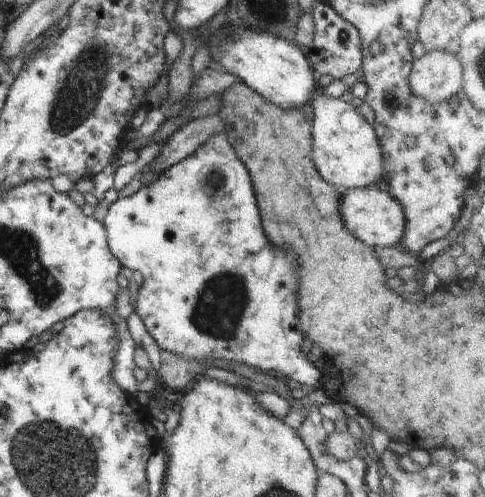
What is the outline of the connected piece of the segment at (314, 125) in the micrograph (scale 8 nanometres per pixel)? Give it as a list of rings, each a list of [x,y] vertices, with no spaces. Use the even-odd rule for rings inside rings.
[[[325,93],[312,100],[311,136],[312,161],[320,177],[339,190],[358,190],[368,186],[383,186],[386,180],[382,146],[373,125],[367,122],[360,110]]]

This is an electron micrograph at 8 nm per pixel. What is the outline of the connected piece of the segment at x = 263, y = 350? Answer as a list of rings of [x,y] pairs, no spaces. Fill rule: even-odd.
[[[224,133],[210,136],[204,144],[196,148],[192,155],[162,172],[160,178],[156,182],[152,182],[150,186],[143,186],[133,196],[116,200],[109,206],[102,224],[107,232],[108,248],[114,254],[114,258],[120,262],[121,267],[129,268],[133,272],[138,271],[144,277],[144,283],[140,286],[136,296],[138,302],[136,302],[135,313],[138,314],[148,334],[154,338],[161,350],[172,352],[174,356],[184,358],[184,360],[221,359],[232,364],[236,362],[246,364],[265,373],[275,370],[281,374],[281,381],[290,379],[299,383],[311,384],[315,388],[318,387],[320,378],[322,378],[321,372],[307,362],[307,358],[300,348],[303,336],[300,318],[298,318],[298,294],[296,294],[301,276],[298,274],[298,258],[290,248],[276,248],[276,246],[272,246],[271,240],[266,238],[250,176],[228,143]]]

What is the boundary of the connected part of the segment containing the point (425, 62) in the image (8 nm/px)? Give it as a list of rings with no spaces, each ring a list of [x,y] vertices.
[[[444,50],[428,51],[422,58],[413,60],[408,78],[408,88],[416,98],[434,106],[444,100],[450,100],[452,96],[463,91],[462,72],[462,64],[457,60],[456,55],[444,52]]]

